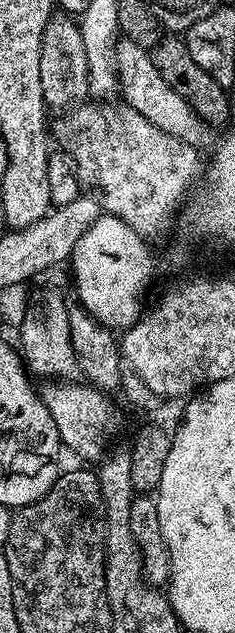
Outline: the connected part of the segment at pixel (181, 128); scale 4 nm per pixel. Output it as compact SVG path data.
M119 37L118 49L114 51L114 61L118 64L118 84L120 94L123 94L125 105L131 106L133 110L140 112L142 116L156 128L160 128L165 134L171 134L188 144L199 152L206 152L215 145L215 127L209 126L203 118L193 110L176 92L173 85L160 72L160 68L154 63L151 51L140 44L134 43L126 37Z

